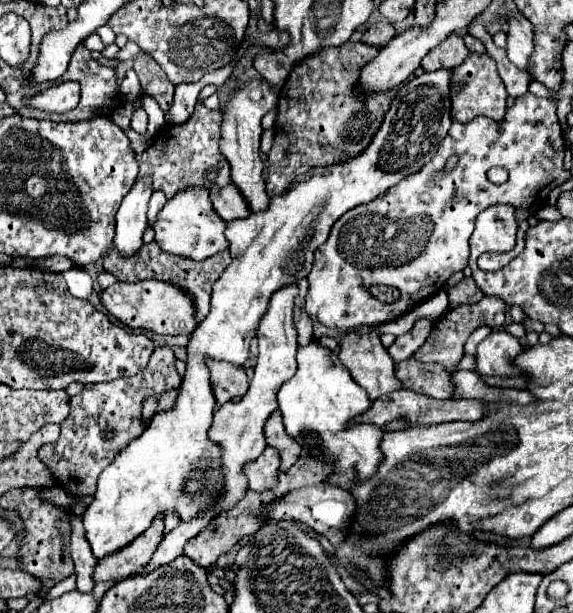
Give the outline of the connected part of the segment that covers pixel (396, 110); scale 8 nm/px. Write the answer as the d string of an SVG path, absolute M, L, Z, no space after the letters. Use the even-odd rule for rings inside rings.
M450 70L412 76L398 88L382 126L366 150L346 162L308 170L294 180L288 192L270 198L266 210L228 224L226 238L230 240L232 262L212 286L210 314L188 340L186 374L174 406L158 412L146 430L98 478L94 500L84 516L86 538L96 558L104 558L130 544L160 514L176 512L186 522L216 506L226 482L220 458L222 448L208 438L216 396L206 358L244 366L270 296L280 286L306 278L312 266L312 254L326 242L332 224L350 208L372 202L390 186L416 174L436 156L452 124L450 78Z

